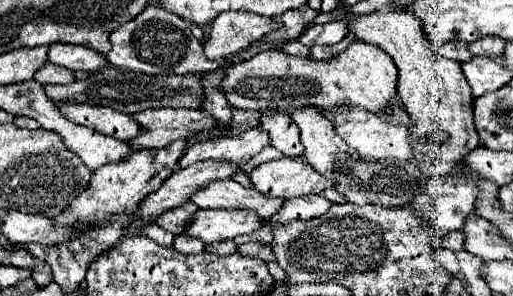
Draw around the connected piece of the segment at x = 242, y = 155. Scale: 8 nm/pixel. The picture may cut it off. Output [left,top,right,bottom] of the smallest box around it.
[179,128,269,168]

